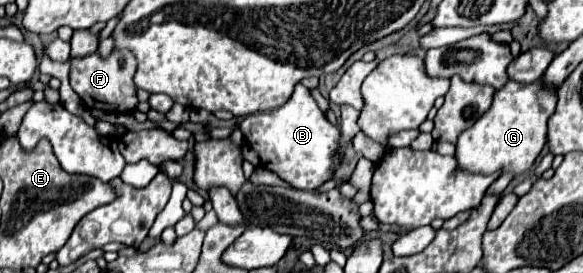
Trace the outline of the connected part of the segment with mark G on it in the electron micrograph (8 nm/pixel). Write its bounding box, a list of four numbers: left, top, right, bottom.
[456,80,556,174]

